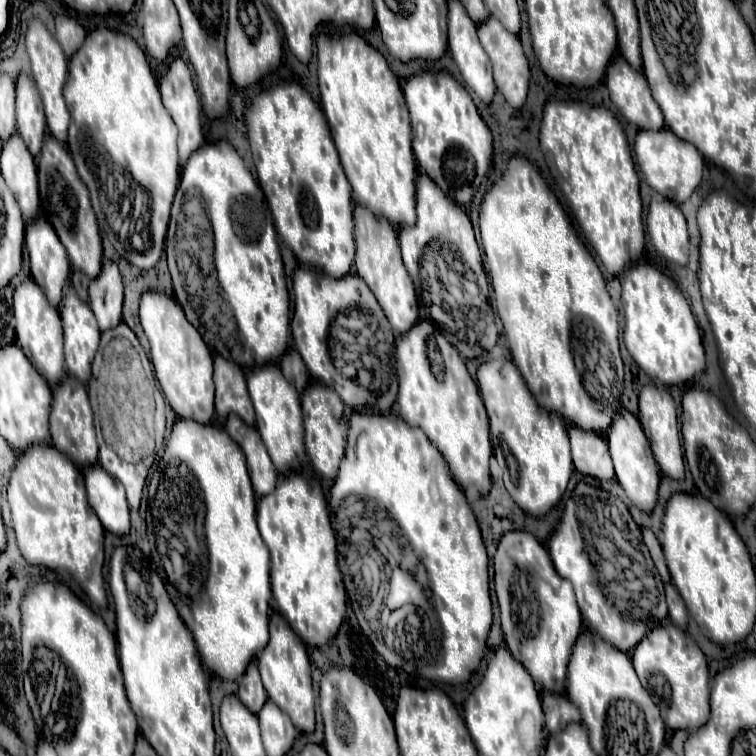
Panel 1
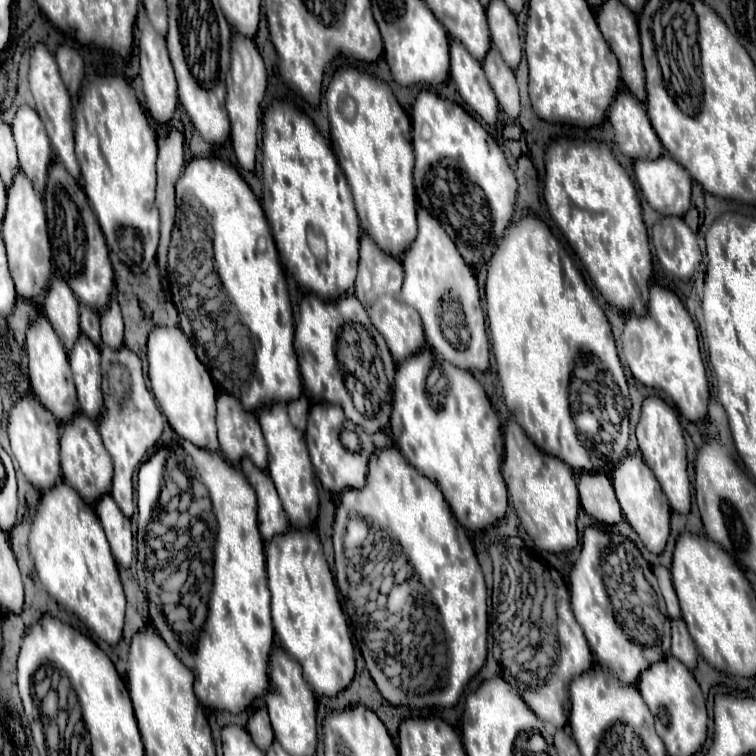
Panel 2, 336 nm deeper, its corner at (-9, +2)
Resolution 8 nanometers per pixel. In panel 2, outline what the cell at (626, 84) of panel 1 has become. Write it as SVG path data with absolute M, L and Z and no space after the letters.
M622 90L616 94L616 100L610 106L608 118L614 126L616 142L626 156L634 160L636 158L652 160L664 152L662 142L646 114L644 102L634 98L628 90Z

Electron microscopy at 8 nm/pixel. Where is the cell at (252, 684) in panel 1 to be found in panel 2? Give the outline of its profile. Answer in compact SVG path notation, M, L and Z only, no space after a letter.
M258 710L254 712L250 718L248 718L248 732L254 740L254 744L260 748L260 750L266 750L268 744L272 744L274 740L274 730L272 730L272 724L270 724L270 718L268 718L268 712L266 710Z

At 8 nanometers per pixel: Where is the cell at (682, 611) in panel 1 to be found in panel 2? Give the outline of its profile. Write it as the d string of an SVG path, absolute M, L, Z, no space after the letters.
M676 618L672 620L672 654L684 662L690 670L696 668L696 658L698 658L698 652L696 652L696 646L694 646L694 640L684 624L682 618Z

